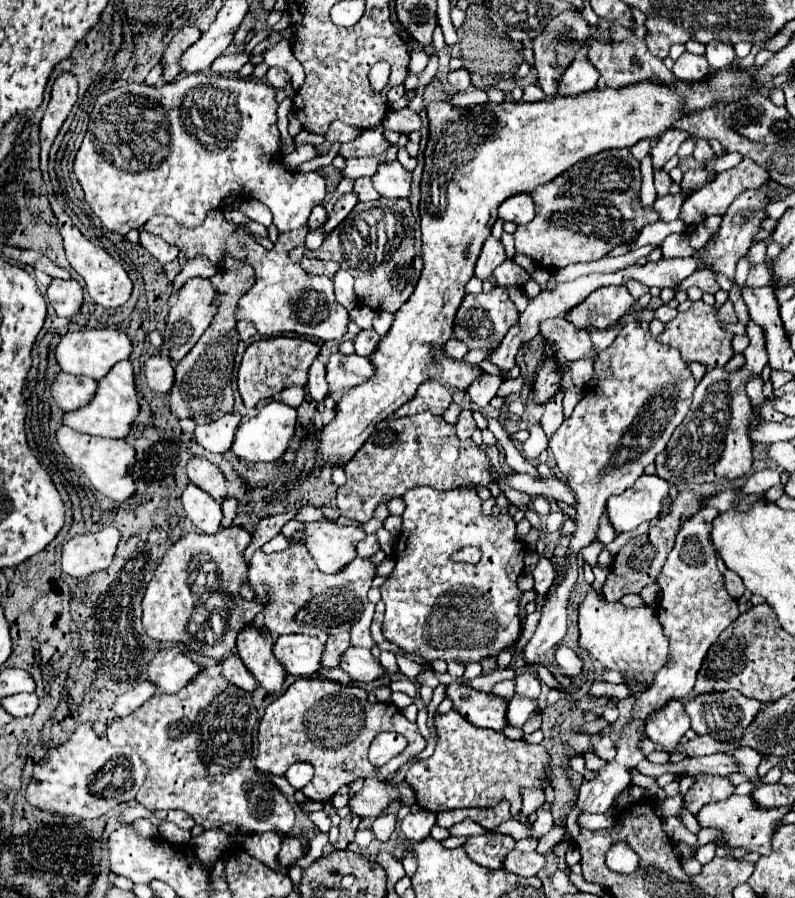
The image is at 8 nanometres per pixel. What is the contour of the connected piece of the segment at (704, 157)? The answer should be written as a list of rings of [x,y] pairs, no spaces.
[[[696,138],[696,148],[694,148],[694,154],[692,154],[698,162],[708,162],[714,158],[714,152],[710,148],[710,144],[704,140],[704,138]]]

